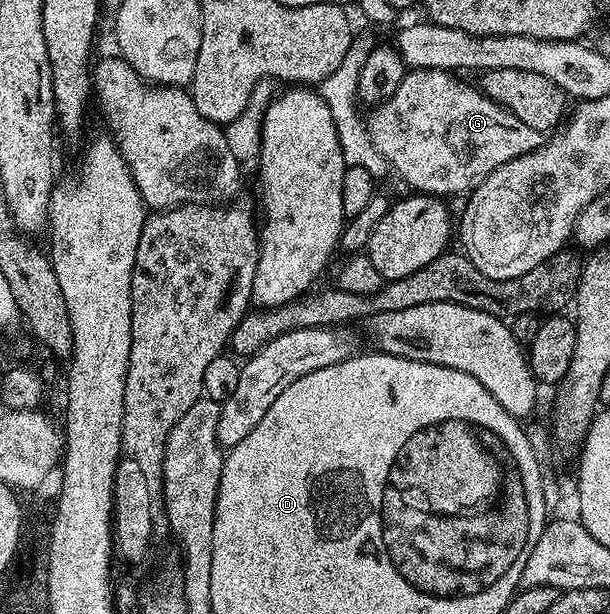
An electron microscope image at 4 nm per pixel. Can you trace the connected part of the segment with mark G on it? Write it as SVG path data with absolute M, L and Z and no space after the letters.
M411 69L403 76L400 88L396 88L396 92L392 92L392 96L388 96L383 102L377 103L375 110L378 111L371 118L367 117L365 119L366 127L371 134L372 143L379 149L380 155L384 156L389 169L394 174L395 172L398 173L411 186L409 188L411 191L435 196L447 196L446 194L469 196L477 186L484 184L484 180L488 180L488 176L492 176L492 172L496 172L496 168L508 164L513 158L519 158L528 152L538 149L544 141L543 131L536 128L528 128L528 124L524 124L524 120L516 120L516 116L512 116L512 112L508 112L503 106L492 101L487 94L482 93L477 85L469 86L468 83L461 82L458 78L461 77L455 76L448 70Z

